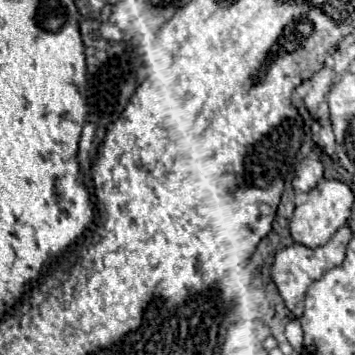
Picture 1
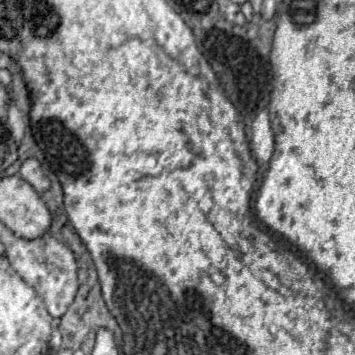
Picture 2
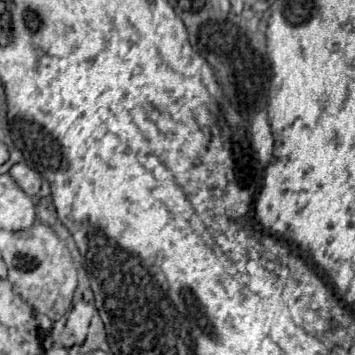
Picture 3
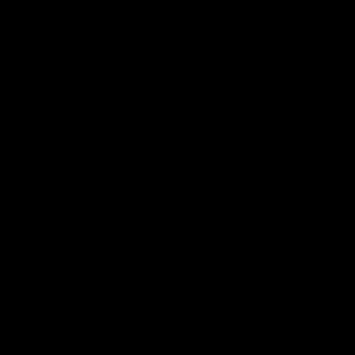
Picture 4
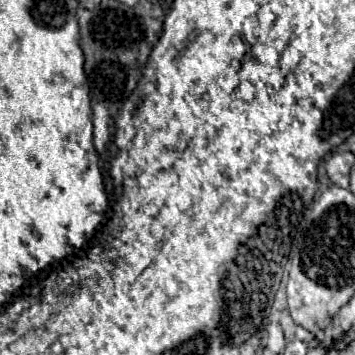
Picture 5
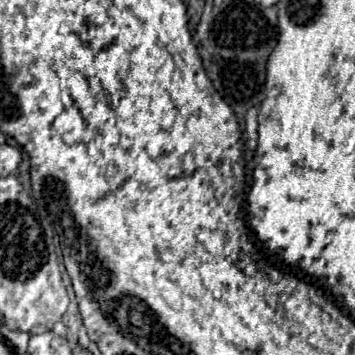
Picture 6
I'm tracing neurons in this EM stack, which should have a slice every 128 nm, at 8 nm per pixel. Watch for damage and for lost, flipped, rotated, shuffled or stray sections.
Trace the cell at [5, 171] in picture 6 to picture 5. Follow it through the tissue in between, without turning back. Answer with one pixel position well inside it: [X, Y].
[338, 166]

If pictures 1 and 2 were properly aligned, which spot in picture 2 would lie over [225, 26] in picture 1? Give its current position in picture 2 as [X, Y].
[128, 30]

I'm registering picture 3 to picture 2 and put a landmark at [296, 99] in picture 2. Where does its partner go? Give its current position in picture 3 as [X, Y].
[295, 99]

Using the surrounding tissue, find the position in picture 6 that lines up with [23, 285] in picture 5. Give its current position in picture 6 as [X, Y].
[329, 283]

